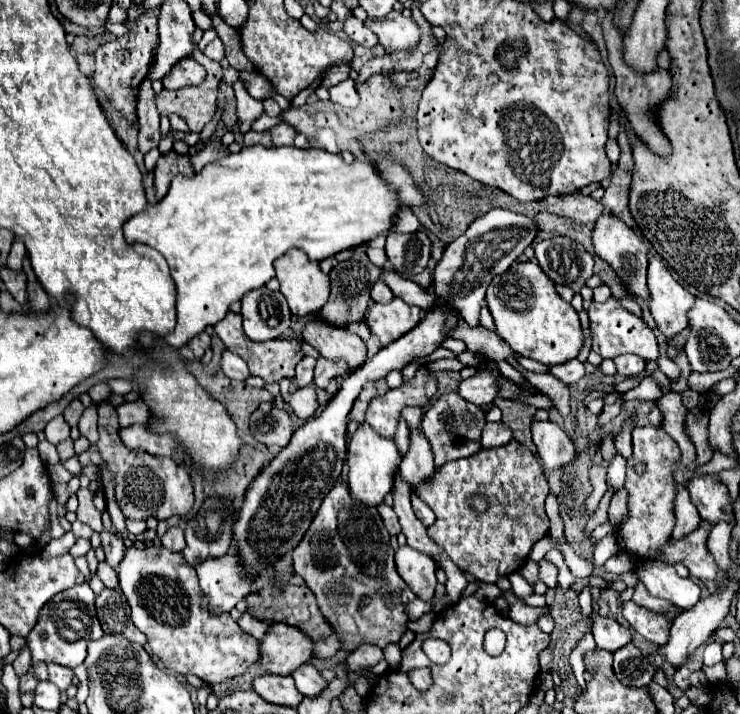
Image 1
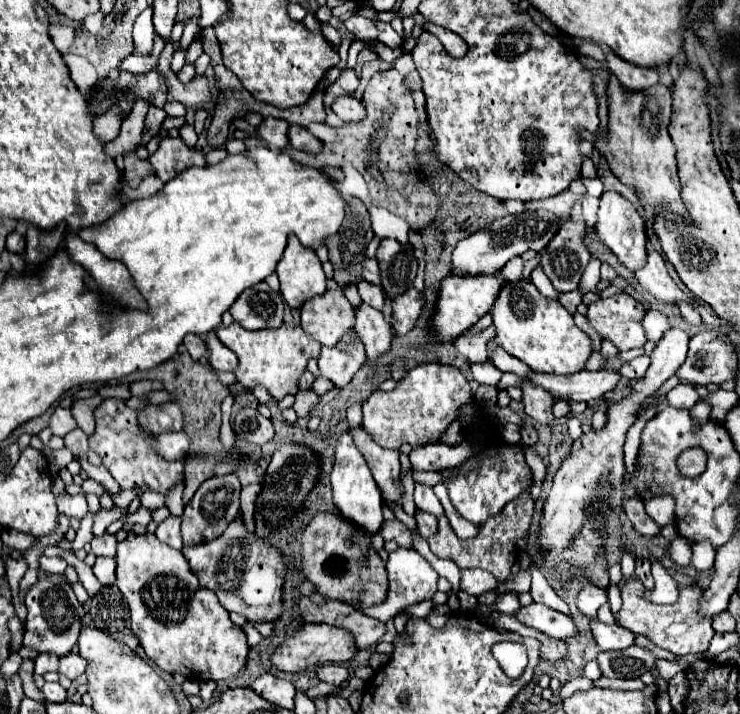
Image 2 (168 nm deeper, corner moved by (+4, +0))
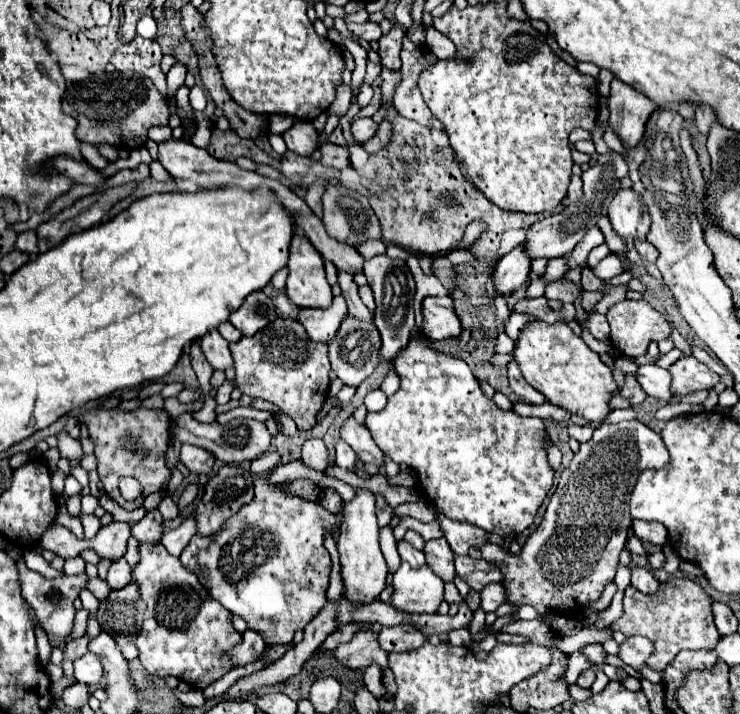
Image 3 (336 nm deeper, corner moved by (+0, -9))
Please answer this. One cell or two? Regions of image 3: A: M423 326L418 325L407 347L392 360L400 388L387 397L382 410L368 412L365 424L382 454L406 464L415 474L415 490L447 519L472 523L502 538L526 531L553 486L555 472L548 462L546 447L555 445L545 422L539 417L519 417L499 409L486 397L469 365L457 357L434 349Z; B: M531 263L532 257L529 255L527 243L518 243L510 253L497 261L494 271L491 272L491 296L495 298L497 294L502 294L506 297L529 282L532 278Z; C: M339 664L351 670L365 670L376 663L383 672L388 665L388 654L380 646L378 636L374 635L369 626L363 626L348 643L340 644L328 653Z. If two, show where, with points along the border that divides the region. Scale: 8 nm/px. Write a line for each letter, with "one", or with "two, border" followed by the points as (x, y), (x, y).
A: one
B: one
C: one

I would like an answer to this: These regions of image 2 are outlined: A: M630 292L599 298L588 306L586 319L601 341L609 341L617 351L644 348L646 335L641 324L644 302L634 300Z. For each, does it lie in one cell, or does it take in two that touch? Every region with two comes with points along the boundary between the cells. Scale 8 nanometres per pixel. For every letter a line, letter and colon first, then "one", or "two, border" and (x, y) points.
A: one

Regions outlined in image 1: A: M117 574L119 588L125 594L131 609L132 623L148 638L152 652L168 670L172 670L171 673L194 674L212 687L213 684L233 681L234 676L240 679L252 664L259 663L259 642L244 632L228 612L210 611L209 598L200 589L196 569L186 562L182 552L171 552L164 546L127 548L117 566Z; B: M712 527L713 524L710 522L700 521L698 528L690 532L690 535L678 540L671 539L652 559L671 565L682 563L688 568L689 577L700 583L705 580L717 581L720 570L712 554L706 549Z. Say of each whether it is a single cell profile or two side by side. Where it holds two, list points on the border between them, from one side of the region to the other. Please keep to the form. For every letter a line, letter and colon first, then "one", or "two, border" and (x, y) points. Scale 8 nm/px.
A: one
B: one

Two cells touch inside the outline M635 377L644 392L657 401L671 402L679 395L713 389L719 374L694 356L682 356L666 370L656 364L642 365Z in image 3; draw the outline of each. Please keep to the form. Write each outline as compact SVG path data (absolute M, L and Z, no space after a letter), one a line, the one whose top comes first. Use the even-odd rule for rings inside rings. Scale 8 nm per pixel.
M682 356L667 369L672 376L672 390L679 395L713 389L720 381L719 374L708 369L694 356Z
M656 364L640 366L635 377L644 392L657 401L671 402L675 397L679 397L679 394L672 390L670 372Z

